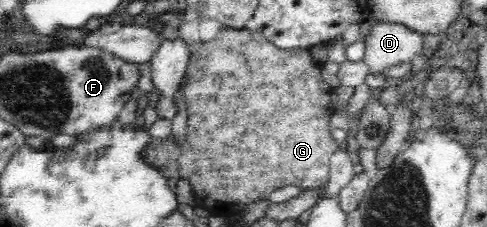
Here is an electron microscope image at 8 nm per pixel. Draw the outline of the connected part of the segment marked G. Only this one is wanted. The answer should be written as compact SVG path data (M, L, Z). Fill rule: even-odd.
M251 26L236 30L220 30L217 37L211 41L201 43L200 48L196 52L192 52L189 62L187 63L186 72L182 76L179 84L179 92L186 99L188 107L188 128L186 128L186 136L182 142L178 142L172 134L165 138L152 138L144 149L139 152L141 162L144 162L150 169L158 170L167 180L175 178L186 180L192 188L197 204L204 205L207 209L232 208L232 204L239 209L240 204L251 203L253 201L268 199L270 193L276 188L284 188L284 186L296 185L302 190L319 190L326 186L329 180L329 169L331 156L340 151L340 146L336 139L332 138L332 128L330 127L330 118L336 112L334 111L330 93L332 87L321 77L322 65L310 54L309 48L296 47L295 49L284 50L270 42L260 31L253 29Z

